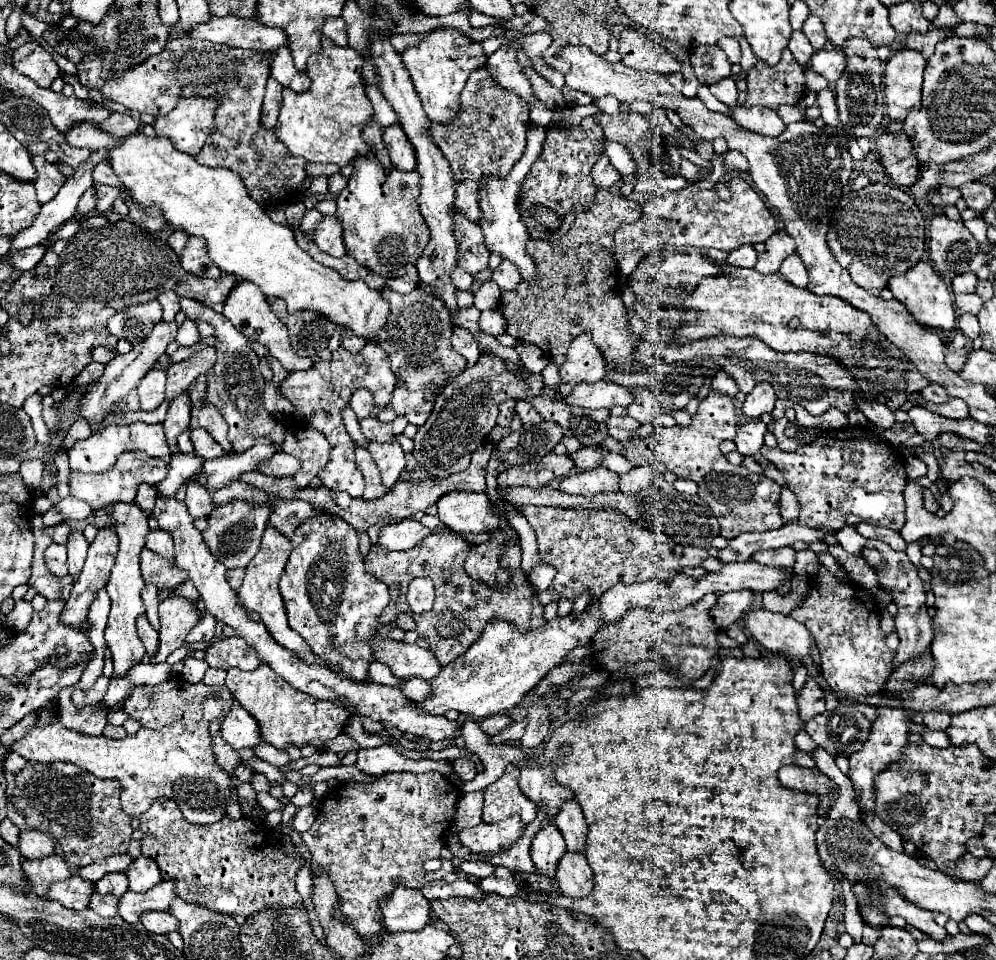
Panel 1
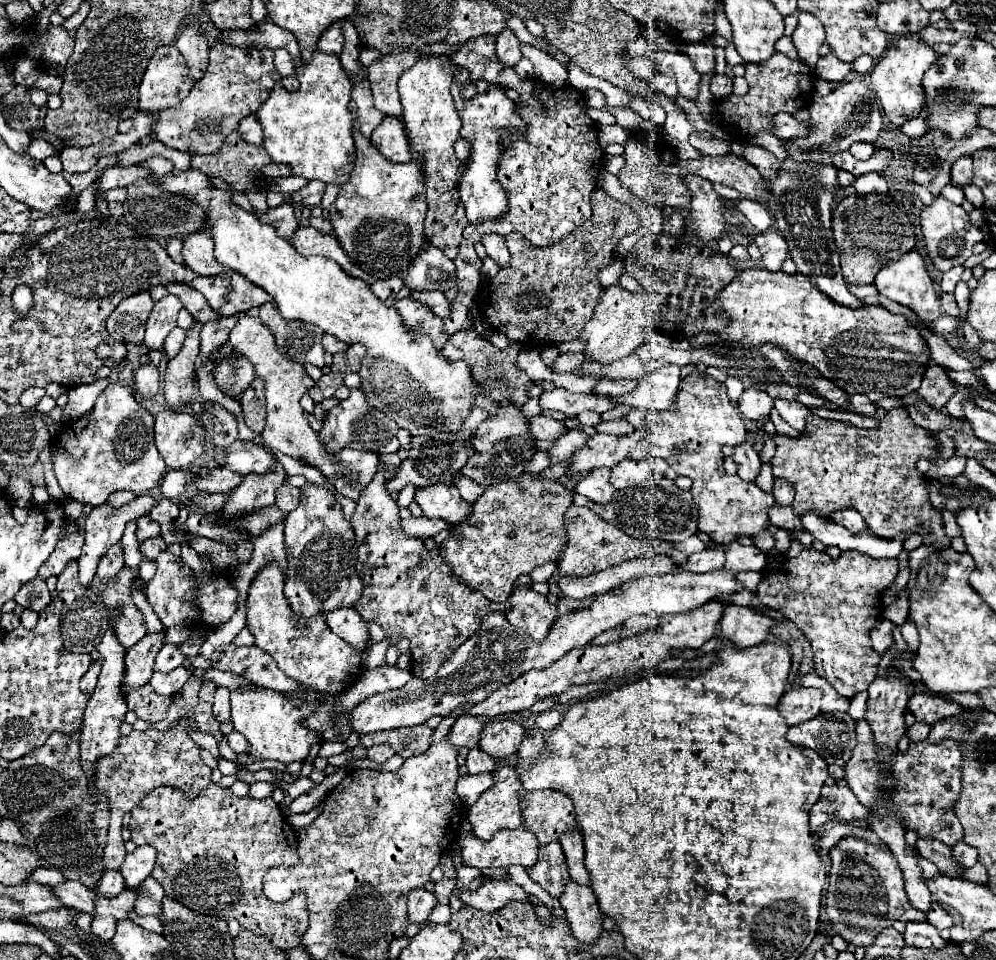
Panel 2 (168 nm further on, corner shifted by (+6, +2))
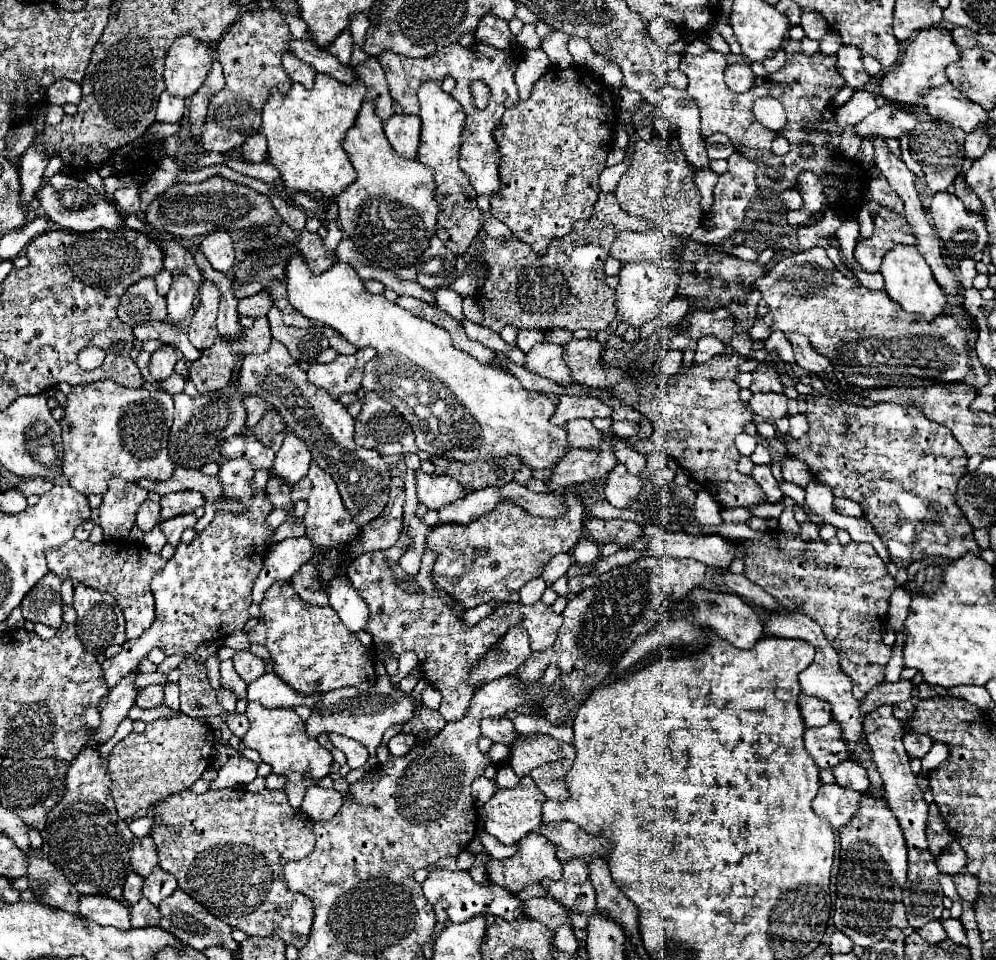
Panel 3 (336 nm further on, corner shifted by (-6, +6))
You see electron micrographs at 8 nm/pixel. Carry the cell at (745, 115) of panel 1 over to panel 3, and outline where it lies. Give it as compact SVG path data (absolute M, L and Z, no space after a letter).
M860 89L860 91L854 91L852 99L838 109L838 113L834 113L834 121L838 127L846 127L846 125L856 125L860 123L864 117L868 117L872 111L878 109L876 105L876 95L868 89Z

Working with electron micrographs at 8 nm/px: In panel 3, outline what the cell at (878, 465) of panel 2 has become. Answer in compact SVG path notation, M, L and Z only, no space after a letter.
M820 391L806 395L806 405L810 429L802 439L786 439L788 457L804 461L814 477L832 487L836 497L846 497L862 505L864 517L874 525L894 565L908 567L910 563L924 559L922 555L928 553L958 559L960 555L972 551L980 557L980 547L972 535L974 529L966 519L962 519L962 509L954 501L956 485L960 477L966 475L968 457L960 443L952 437L950 429L926 419L912 405L876 403L872 407L862 407Z

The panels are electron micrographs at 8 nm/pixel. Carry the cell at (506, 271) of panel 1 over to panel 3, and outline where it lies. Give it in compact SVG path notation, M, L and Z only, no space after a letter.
M486 211L482 217L488 217L482 223L482 229L488 233L488 237L492 237L492 239L504 239L504 237L510 237L512 235L510 229L502 221L494 219L494 215L490 211Z

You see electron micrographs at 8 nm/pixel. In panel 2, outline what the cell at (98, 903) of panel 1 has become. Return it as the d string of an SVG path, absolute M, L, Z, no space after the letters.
M66 881L54 887L56 897L62 899L62 903L70 909L78 909L84 913L94 913L94 897L96 891L82 885L80 881Z

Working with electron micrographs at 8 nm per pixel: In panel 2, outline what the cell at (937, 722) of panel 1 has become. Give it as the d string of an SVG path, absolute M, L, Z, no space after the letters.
M916 721L912 727L908 727L908 729L906 729L906 733L908 733L910 741L924 741L924 739L928 737L930 729L932 729L932 725L930 725L930 723Z

